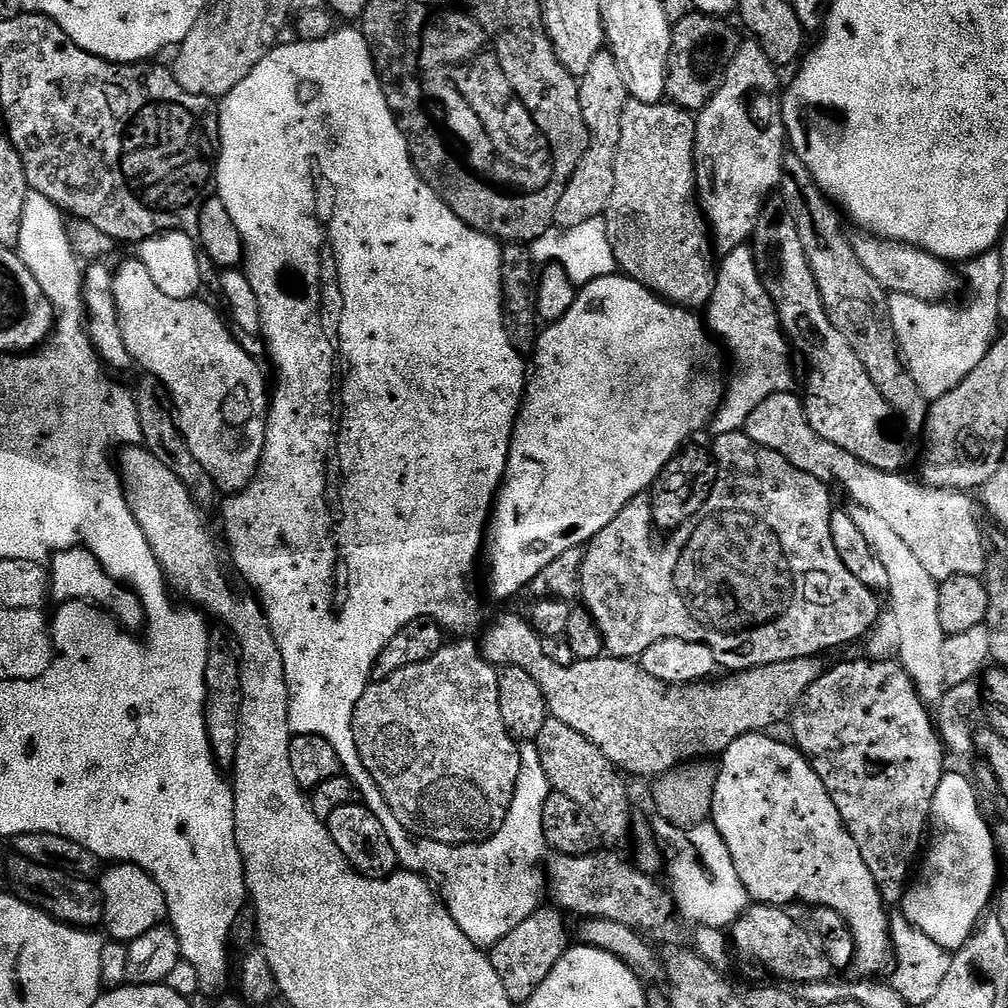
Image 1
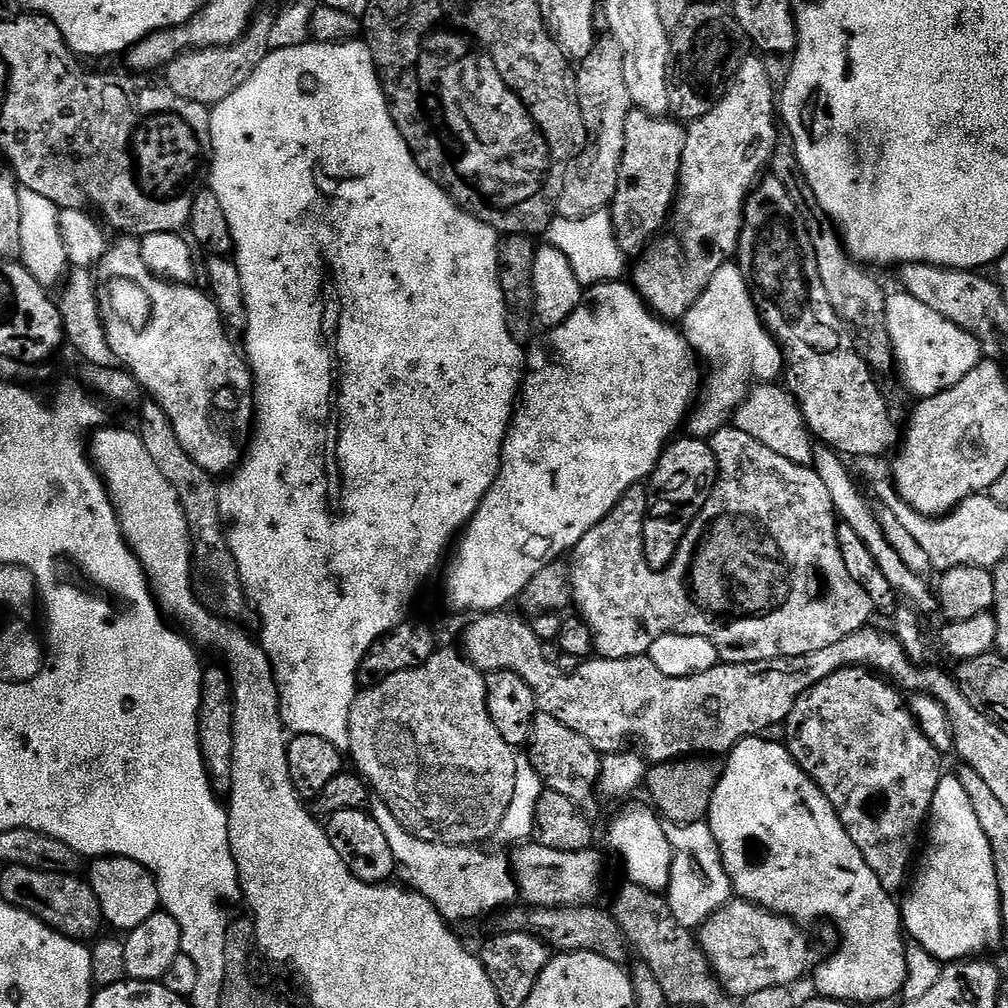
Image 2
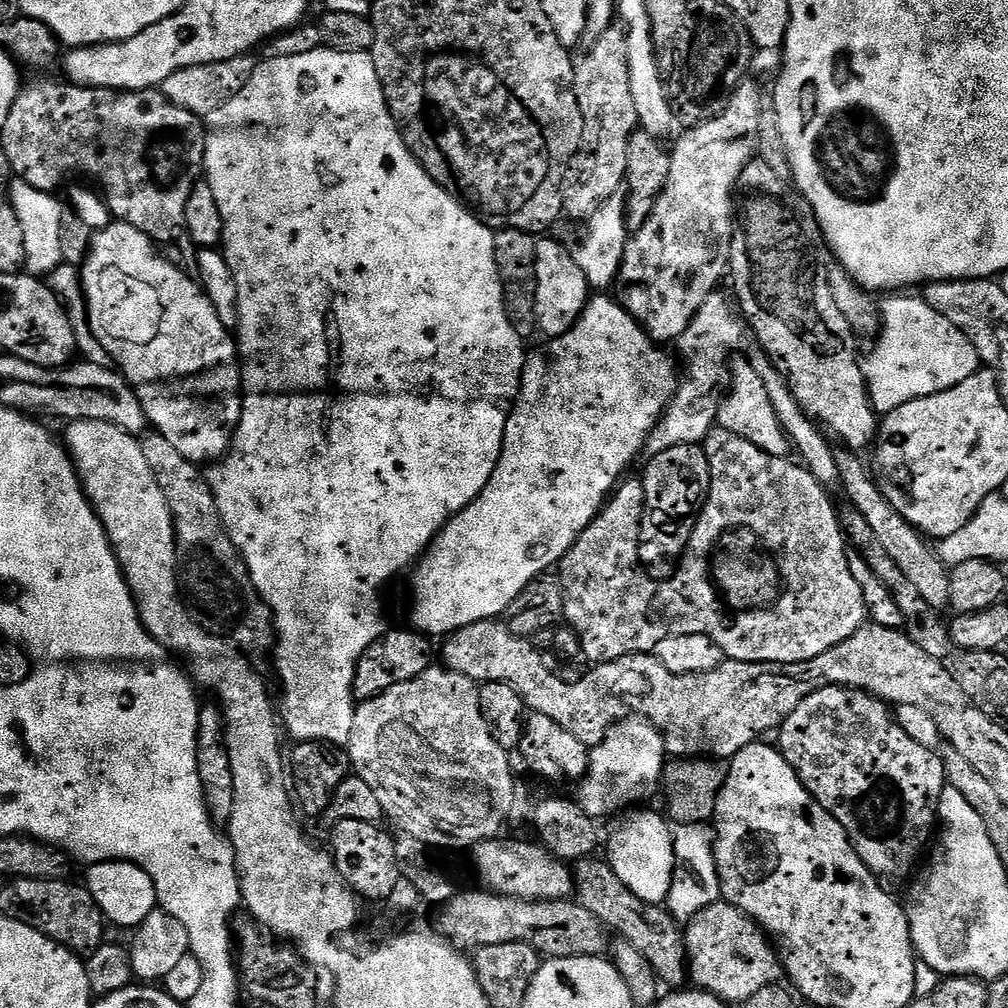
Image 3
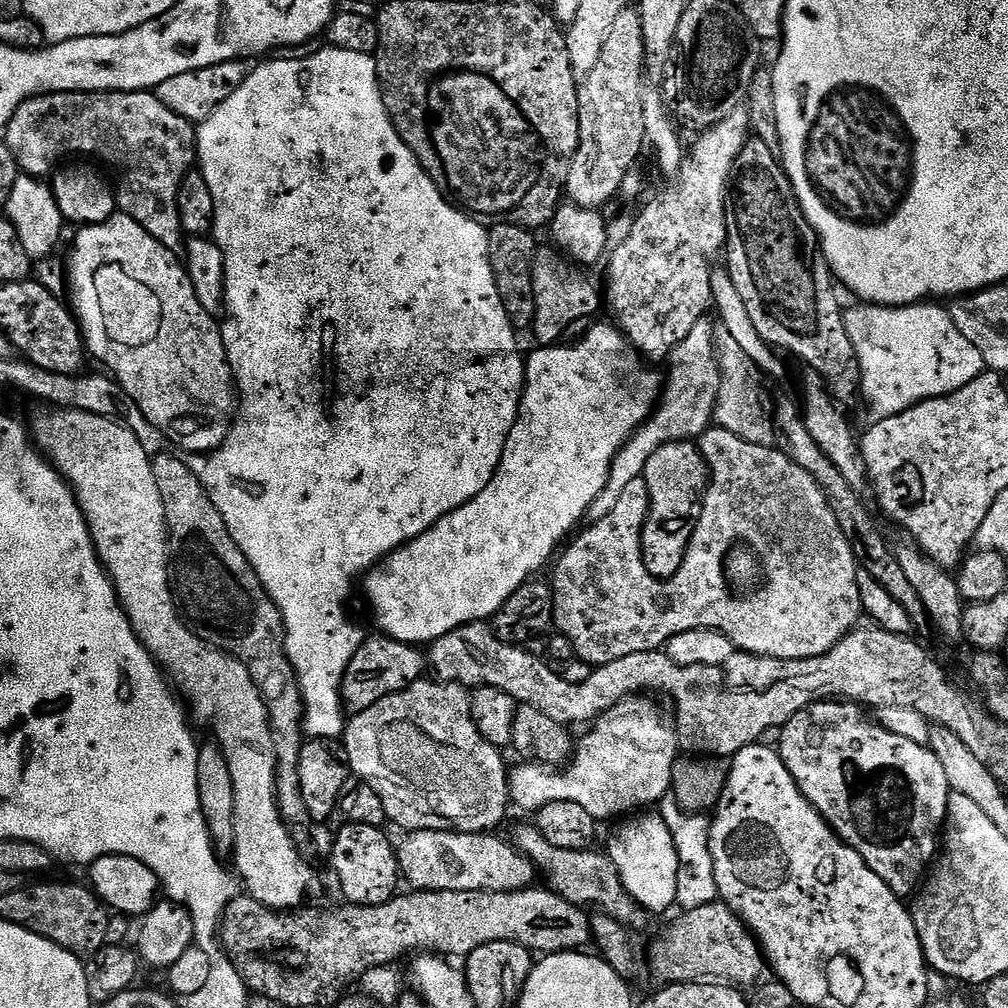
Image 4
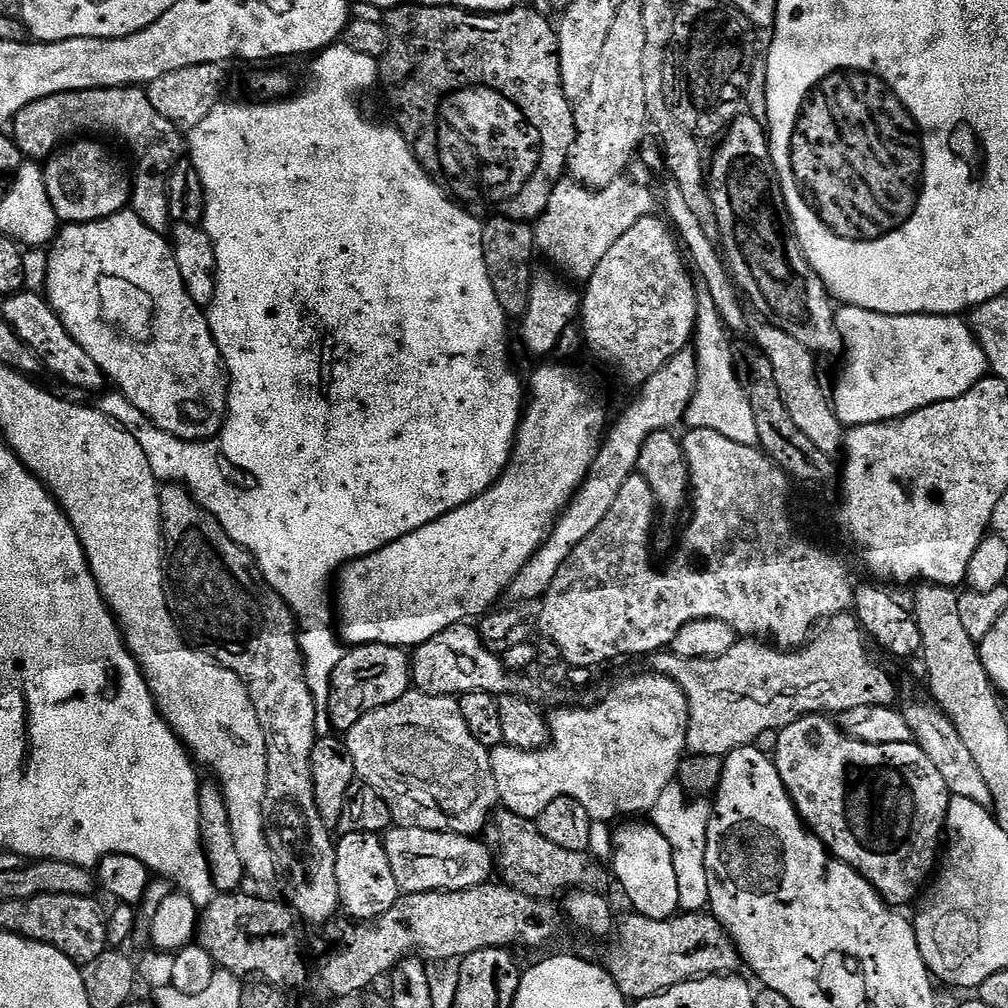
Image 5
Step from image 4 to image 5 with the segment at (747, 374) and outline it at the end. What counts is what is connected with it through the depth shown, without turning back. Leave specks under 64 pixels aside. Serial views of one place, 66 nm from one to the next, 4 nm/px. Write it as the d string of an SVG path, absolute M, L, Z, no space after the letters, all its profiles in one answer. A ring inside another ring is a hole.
M703 283L696 284L696 330L694 351L696 353L696 392L688 407L686 424L688 428L718 430L730 438L730 442L742 442L742 446L757 447L758 422L754 420L754 406L750 404L745 381L736 373L736 356L728 341L729 331L719 316L717 306L710 298L710 291Z

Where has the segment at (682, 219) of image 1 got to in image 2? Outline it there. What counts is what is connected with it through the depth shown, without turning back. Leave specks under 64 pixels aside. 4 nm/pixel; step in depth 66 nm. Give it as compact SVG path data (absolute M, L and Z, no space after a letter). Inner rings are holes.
M639 110L627 116L619 182L610 205L615 237L625 255L641 255L657 239L656 234L663 228L671 206L673 209L679 191L686 136L685 129L673 119Z

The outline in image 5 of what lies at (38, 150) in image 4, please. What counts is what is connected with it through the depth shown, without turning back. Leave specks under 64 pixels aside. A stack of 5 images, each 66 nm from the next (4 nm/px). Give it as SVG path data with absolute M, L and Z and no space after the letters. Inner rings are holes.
M133 86L131 88L95 88L90 90L87 94L81 95L79 98L53 98L50 100L39 100L34 102L30 106L26 106L22 109L15 120L10 125L10 135L15 140L16 145L20 148L21 154L23 154L29 161L32 162L44 162L48 157L53 155L61 146L67 145L69 142L75 141L77 138L83 137L85 134L92 134L88 132L101 132L104 136L117 136L126 147L132 151L132 156L136 159L136 180L134 176L134 187L130 192L130 211L134 213L138 218L142 218L142 222L146 222L146 226L150 226L150 230L164 234L169 231L170 221L172 215L170 214L170 206L168 205L168 179L172 173L172 167L181 163L182 157L186 152L186 140L182 135L181 129L174 126L174 122L170 122L170 118L162 118L162 114L158 114L158 110L154 110L154 106L150 103L147 91L143 87Z

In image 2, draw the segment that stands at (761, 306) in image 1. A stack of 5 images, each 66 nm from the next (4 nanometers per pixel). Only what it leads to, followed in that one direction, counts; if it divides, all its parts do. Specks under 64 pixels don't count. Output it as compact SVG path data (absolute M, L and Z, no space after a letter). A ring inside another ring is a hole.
M724 263L718 274L710 278L698 302L684 316L682 331L697 357L712 367L712 377L709 380L707 377L706 387L686 421L689 437L715 437L733 423L736 411L753 385L771 384L785 375L786 357L764 325L760 309L756 307L754 289L739 263Z

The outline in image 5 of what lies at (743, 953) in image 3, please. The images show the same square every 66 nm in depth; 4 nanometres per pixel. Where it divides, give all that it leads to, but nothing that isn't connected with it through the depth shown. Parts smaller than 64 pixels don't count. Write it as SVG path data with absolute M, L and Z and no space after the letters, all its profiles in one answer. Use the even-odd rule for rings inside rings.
M707 911L685 912L671 916L668 920L629 914L621 924L619 921L615 940L616 945L608 952L606 971L614 978L620 993L632 1002L658 996L667 988L673 988L687 980L698 980L701 976L727 976L735 973L739 969L736 967L741 967L742 964L730 934Z

